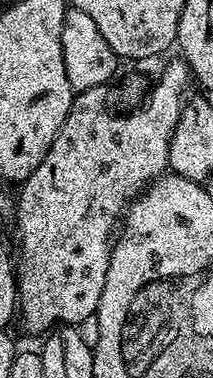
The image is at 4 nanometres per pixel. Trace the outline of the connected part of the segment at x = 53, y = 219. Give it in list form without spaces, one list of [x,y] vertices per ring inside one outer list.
[[[175,57],[174,60],[171,61],[170,64],[167,65],[166,68],[162,71],[162,76],[158,79],[158,84],[155,85],[154,88],[149,88],[148,94],[141,100],[140,105],[135,106],[135,111],[130,111],[127,115],[117,115],[116,112],[110,111],[110,107],[106,104],[106,93],[108,93],[106,87],[93,87],[92,89],[88,89],[87,91],[77,92],[74,96],[74,100],[72,101],[72,105],[70,106],[70,112],[68,113],[68,117],[64,117],[64,125],[60,125],[60,133],[56,133],[56,137],[52,141],[52,145],[48,149],[48,153],[44,157],[44,161],[40,161],[40,165],[36,165],[36,169],[32,172],[32,174],[26,178],[26,182],[21,184],[20,190],[22,191],[19,195],[16,195],[16,216],[18,215],[18,255],[16,251],[16,278],[18,281],[18,309],[17,314],[20,316],[20,323],[22,319],[22,327],[26,331],[31,331],[32,334],[41,336],[43,333],[41,331],[46,331],[49,329],[53,323],[58,323],[57,325],[78,325],[86,317],[92,317],[93,315],[97,315],[98,306],[100,305],[100,293],[104,293],[104,277],[108,277],[108,265],[110,264],[110,248],[112,246],[112,240],[116,235],[116,228],[119,226],[120,220],[123,218],[124,212],[128,206],[128,204],[137,199],[139,195],[142,194],[143,191],[146,190],[147,187],[150,186],[151,183],[154,182],[155,179],[158,178],[159,175],[163,174],[167,170],[168,167],[168,145],[172,141],[172,133],[176,129],[176,121],[180,117],[180,113],[182,112],[182,104],[184,102],[184,96],[187,94],[186,86],[191,86],[192,76],[190,74],[190,68],[186,66],[185,62],[181,58]]]

